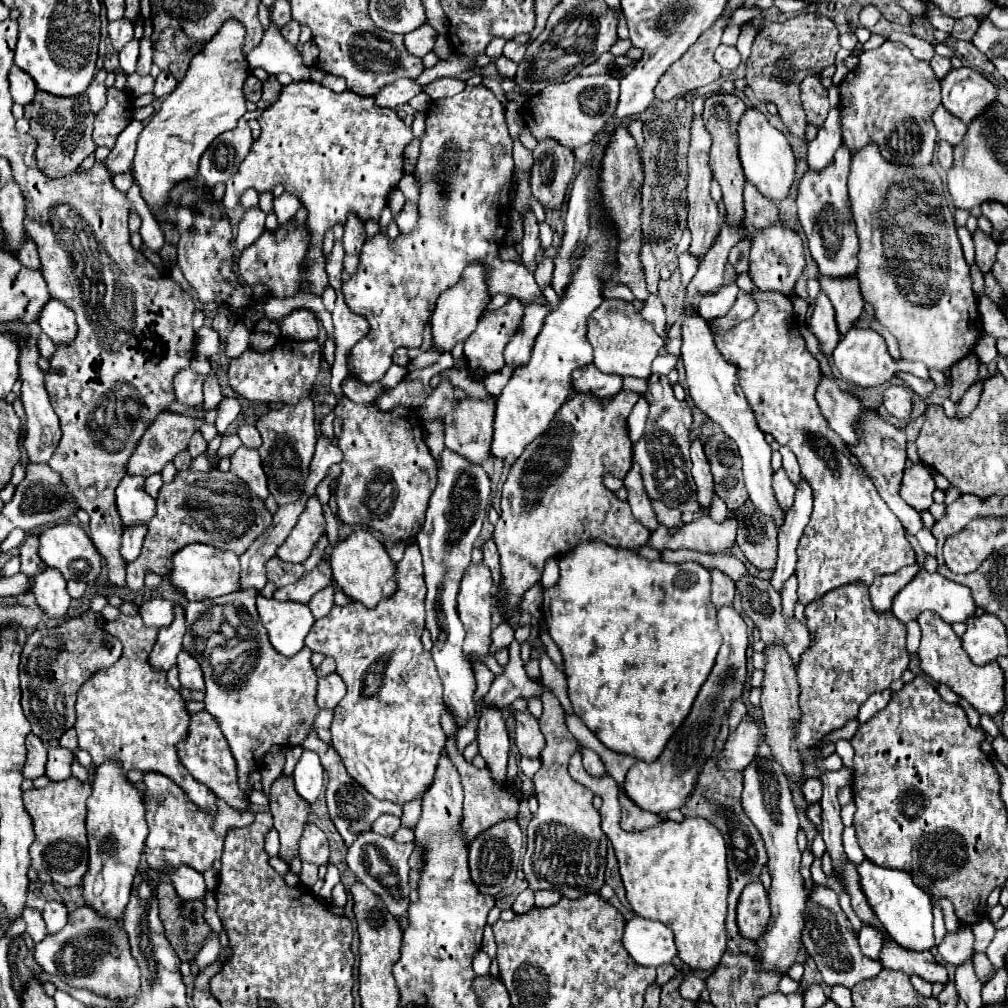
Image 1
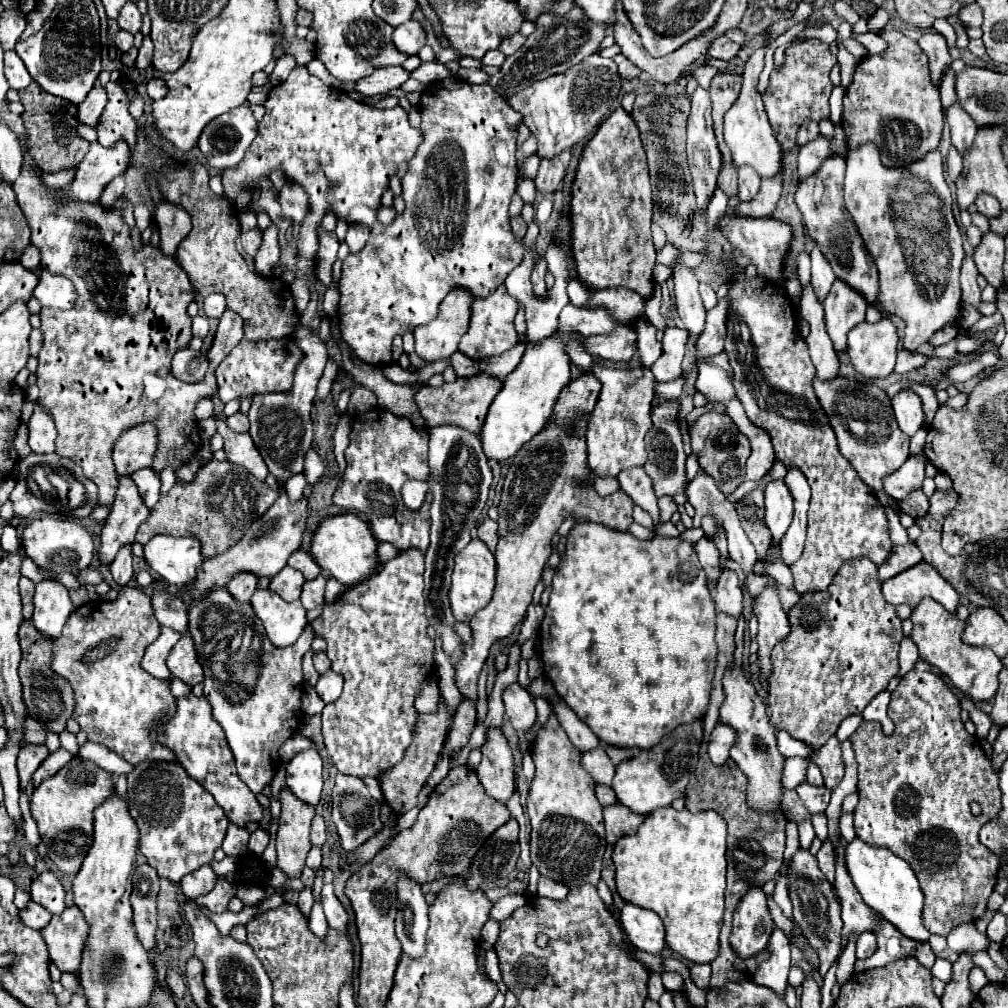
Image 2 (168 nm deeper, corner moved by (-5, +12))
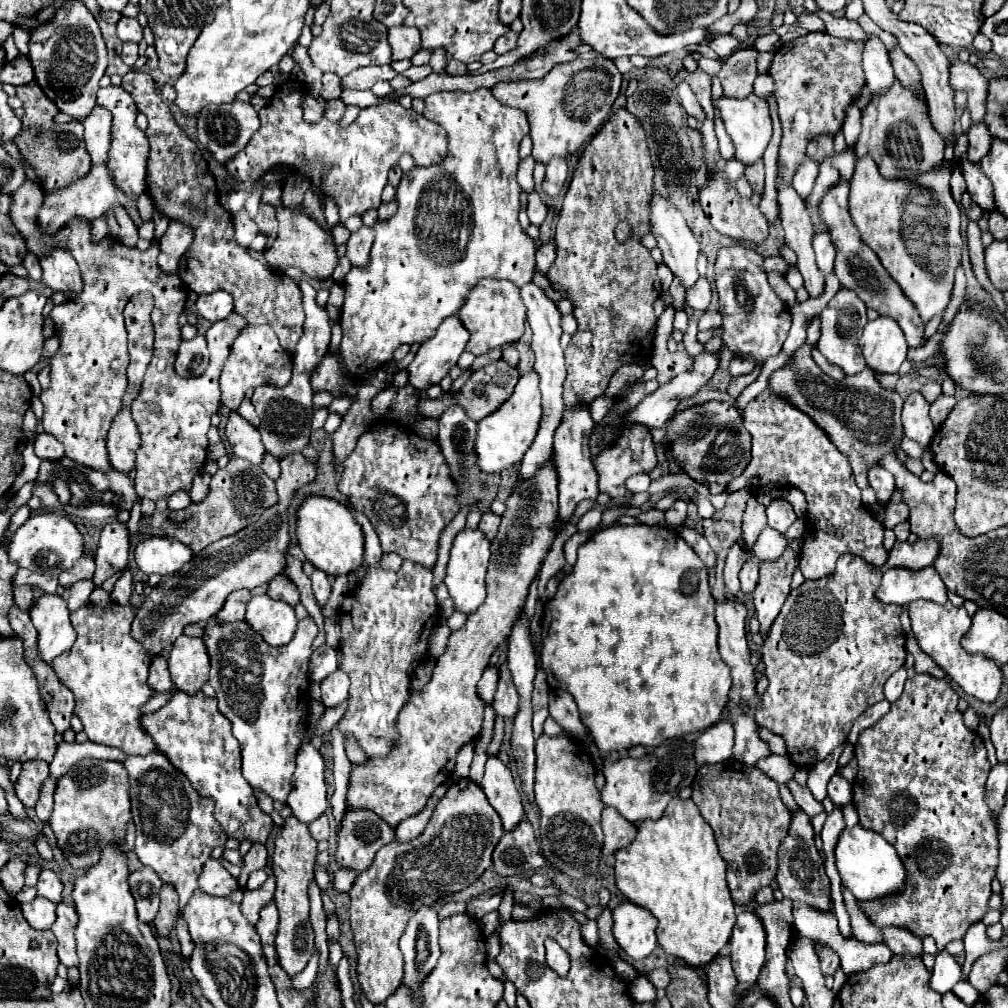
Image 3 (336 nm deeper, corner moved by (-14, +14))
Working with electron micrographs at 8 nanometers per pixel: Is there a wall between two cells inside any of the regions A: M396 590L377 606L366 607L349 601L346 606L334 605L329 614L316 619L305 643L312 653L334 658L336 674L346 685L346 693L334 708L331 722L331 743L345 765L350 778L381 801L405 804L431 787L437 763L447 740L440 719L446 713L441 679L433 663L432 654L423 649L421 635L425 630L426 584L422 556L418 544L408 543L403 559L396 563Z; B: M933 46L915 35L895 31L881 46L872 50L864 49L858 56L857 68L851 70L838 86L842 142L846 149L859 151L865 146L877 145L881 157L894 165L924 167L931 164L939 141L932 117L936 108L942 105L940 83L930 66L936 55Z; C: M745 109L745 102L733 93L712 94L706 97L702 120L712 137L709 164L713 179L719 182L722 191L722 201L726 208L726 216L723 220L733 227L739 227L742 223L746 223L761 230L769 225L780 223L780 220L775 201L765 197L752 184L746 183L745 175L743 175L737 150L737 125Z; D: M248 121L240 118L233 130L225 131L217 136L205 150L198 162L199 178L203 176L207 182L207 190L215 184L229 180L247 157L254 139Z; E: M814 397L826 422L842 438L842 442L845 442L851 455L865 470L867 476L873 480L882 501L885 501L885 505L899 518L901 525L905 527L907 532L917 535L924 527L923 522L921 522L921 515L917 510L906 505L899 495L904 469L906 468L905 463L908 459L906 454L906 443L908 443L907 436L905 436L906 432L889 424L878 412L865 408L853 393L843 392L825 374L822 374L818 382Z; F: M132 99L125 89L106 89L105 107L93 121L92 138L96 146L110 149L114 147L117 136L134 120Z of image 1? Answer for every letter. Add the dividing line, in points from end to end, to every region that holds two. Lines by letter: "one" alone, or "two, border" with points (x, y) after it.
A: one
B: two, border (887, 39), (900, 41), (914, 57), (929, 63)
C: two, border (746, 183), (742, 189), (744, 222)
D: one
E: two, border (868, 410), (862, 412), (856, 419), (855, 432), (857, 441), (854, 444), (846, 445)
F: one

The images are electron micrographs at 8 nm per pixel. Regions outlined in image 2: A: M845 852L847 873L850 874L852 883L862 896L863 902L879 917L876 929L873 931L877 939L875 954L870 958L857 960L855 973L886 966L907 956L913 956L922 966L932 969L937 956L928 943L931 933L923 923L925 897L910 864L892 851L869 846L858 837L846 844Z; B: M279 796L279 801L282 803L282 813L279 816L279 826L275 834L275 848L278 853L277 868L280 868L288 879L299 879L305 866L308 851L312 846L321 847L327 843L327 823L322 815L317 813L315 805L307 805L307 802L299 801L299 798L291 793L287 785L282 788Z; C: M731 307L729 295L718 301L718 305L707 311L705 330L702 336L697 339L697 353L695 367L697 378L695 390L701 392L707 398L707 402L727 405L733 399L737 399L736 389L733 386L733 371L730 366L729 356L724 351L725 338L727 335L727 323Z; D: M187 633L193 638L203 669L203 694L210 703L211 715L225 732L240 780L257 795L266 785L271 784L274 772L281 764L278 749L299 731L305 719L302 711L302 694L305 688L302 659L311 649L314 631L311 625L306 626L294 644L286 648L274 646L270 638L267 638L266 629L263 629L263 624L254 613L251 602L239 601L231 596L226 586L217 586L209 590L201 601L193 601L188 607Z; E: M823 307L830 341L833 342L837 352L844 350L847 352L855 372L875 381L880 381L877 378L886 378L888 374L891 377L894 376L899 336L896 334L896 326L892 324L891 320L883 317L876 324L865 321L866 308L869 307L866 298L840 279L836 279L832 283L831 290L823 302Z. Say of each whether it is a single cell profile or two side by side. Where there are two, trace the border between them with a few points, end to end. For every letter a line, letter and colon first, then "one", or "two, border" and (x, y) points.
A: two, border (879, 917), (883, 915), (901, 933), (908, 937), (917, 941), (927, 941)
B: two, border (316, 812), (311, 819), (308, 836), (312, 845)
C: two, border (723, 351), (709, 355), (696, 358)
D: one
E: two, border (865, 321), (858, 323), (846, 335), (845, 349)

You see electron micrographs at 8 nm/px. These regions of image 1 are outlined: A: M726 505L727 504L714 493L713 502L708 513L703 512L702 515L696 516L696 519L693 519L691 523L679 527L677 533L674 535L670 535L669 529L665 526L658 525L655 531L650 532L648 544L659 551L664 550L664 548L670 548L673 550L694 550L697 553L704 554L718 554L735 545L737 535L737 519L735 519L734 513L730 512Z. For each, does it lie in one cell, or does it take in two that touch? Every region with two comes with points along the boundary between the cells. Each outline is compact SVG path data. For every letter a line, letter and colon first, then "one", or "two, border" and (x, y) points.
A: two, border (708, 512), (718, 523), (721, 523), (731, 512)

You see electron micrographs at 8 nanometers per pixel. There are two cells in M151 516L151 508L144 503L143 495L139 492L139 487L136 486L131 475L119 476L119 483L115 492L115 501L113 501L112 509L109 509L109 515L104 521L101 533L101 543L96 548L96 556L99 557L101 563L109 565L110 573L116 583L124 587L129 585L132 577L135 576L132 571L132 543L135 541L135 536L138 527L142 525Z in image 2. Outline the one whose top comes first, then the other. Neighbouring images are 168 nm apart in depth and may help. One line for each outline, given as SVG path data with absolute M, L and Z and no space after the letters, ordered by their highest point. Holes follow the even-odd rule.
M131 475L119 476L115 501L104 521L101 543L96 548L96 556L108 565L118 555L122 545L133 543L142 525L151 516L151 508L144 503Z
M132 543L122 545L118 555L114 557L114 560L109 565L113 580L121 587L129 585L132 577L135 576L134 571L132 571L132 545Z

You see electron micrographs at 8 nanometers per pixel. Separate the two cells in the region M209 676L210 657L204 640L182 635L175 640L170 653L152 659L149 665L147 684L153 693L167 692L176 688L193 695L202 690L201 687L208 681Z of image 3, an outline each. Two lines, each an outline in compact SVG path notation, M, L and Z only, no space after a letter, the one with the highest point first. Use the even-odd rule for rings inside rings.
M179 636L168 655L168 670L177 690L193 695L210 676L210 657L201 638Z
M167 654L156 656L155 659L152 659L149 665L147 684L153 693L175 689L169 675Z

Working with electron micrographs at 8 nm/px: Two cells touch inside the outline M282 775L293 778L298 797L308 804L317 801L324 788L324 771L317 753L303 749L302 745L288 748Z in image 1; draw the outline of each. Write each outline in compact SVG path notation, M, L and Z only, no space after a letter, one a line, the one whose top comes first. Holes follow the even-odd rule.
M302 745L293 746L293 748L288 748L285 754L285 763L283 765L282 775L292 777L292 773L295 769L297 762L299 762L299 758L301 758L301 754L303 753Z
M303 749L292 773L293 787L298 797L308 804L317 801L324 788L324 771L317 753Z

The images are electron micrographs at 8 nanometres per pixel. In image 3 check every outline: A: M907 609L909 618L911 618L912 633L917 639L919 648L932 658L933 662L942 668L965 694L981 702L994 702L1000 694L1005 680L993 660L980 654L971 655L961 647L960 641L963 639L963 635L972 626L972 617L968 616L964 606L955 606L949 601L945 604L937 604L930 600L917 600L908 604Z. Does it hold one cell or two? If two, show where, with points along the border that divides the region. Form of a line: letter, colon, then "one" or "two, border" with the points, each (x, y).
A: one

